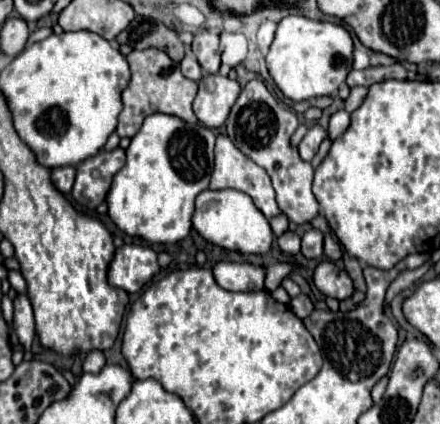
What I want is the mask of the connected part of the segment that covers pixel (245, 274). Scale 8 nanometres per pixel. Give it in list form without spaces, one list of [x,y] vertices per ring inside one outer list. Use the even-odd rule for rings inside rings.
[[[218,263],[214,279],[228,291],[262,291],[266,269],[252,263]]]

